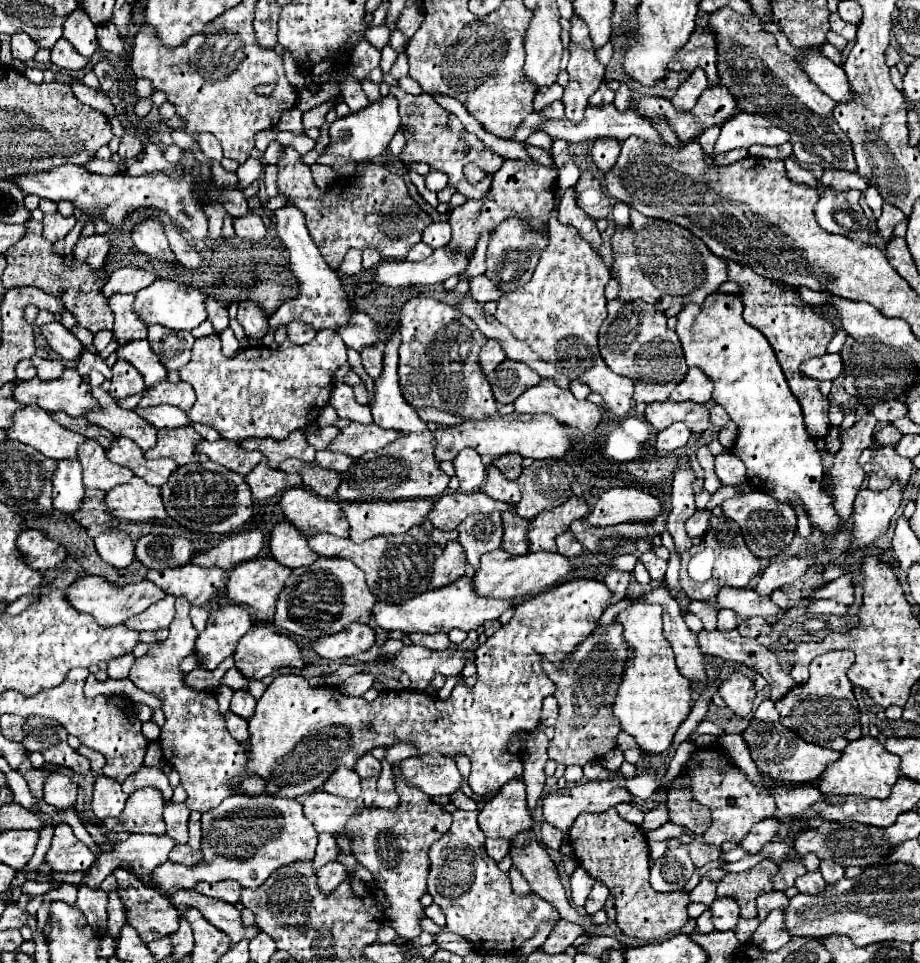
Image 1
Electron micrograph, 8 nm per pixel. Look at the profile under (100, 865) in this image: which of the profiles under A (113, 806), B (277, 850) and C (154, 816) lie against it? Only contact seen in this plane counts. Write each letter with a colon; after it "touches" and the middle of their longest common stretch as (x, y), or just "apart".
A: apart
B: touches (158, 865)
C: touches (148, 833)

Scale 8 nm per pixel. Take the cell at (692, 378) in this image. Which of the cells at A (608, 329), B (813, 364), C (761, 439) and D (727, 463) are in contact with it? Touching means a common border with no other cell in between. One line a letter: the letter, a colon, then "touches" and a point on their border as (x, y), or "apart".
A: touches (679, 382)
B: apart
C: touches (705, 375)
D: apart

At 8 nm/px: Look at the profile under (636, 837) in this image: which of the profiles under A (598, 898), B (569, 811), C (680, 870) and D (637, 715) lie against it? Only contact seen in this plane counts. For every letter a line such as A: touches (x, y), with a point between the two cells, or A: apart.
A: touches (604, 884)
B: touches (588, 812)
C: touches (657, 890)
D: apart

